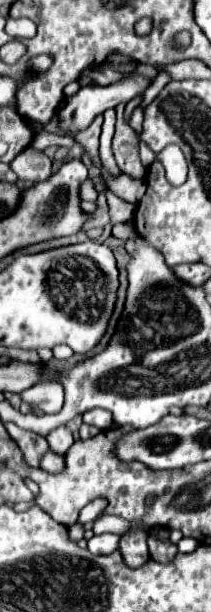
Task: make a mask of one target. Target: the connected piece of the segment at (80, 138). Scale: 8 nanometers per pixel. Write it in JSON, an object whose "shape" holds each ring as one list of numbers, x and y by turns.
{"shape":[[97,116,93,120,93,124,81,132,75,134,75,140,85,148,87,154,91,154,93,162,101,168,101,162,99,162,99,134,101,134,101,124,103,124,103,116]]}

